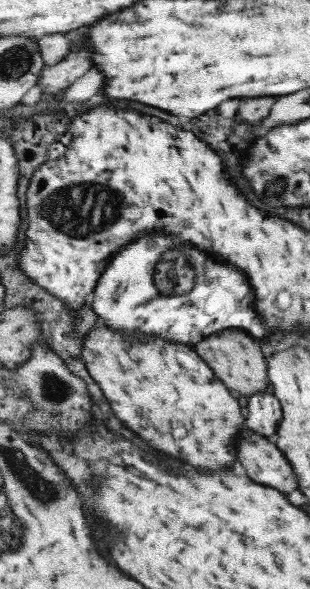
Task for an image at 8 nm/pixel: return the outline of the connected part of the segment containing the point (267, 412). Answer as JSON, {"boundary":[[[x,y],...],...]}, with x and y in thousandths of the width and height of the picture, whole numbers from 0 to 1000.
{"boundary":[[[861,660],[803,672],[797,691],[790,725],[887,745],[916,711],[916,696],[881,662]]]}

